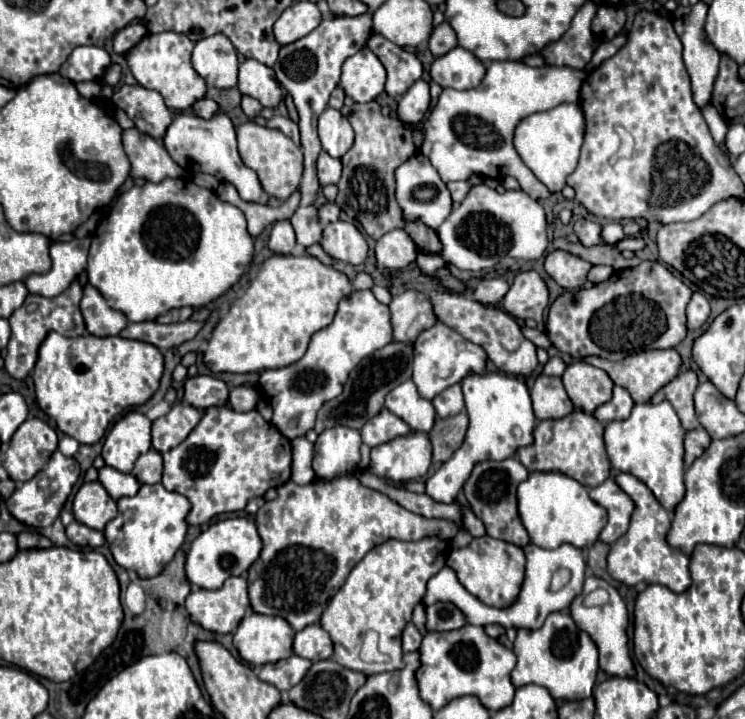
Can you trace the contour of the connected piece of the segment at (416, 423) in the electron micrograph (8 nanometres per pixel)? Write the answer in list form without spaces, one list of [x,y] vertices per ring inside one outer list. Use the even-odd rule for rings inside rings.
[[[406,380],[392,392],[388,392],[384,406],[392,410],[392,414],[402,418],[412,430],[428,432],[434,426],[436,410],[430,400],[418,394],[416,384],[412,380]]]

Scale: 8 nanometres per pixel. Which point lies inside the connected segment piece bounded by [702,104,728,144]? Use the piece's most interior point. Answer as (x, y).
(715, 121)

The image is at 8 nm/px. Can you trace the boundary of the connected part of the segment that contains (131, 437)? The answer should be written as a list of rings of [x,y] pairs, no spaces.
[[[128,412],[116,420],[104,440],[104,462],[120,472],[130,472],[138,456],[152,446],[150,426],[152,422],[142,412]]]

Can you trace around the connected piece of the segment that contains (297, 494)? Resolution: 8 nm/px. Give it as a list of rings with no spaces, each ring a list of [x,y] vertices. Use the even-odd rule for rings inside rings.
[[[342,474],[332,480],[318,478],[306,486],[288,480],[278,488],[278,496],[256,512],[256,526],[264,546],[260,558],[248,570],[250,606],[258,614],[284,618],[294,630],[302,630],[304,626],[320,620],[322,612],[332,600],[332,594],[340,590],[350,570],[364,558],[364,554],[368,554],[370,546],[376,546],[388,538],[416,540],[424,536],[440,536],[450,540],[458,532],[458,528],[448,520],[428,519],[408,512],[386,494],[362,486],[362,482],[352,474]]]

